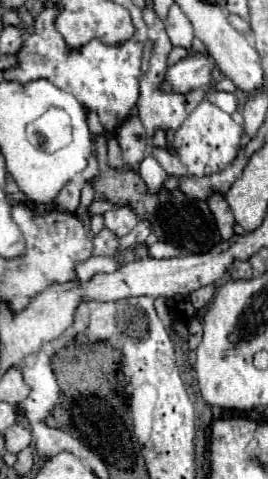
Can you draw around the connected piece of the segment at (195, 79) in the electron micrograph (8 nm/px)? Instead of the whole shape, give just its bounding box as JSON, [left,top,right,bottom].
[161,54,213,94]

